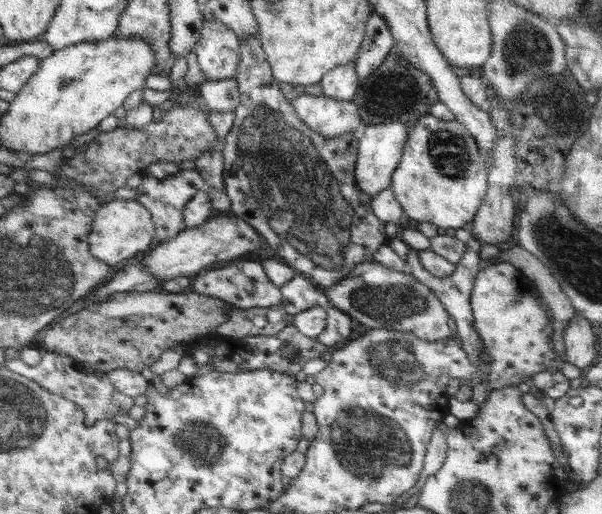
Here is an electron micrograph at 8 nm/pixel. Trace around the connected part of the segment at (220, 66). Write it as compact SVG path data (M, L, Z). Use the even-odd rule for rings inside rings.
M220 20L205 21L202 36L194 46L199 65L210 81L238 76L241 44L236 32Z

